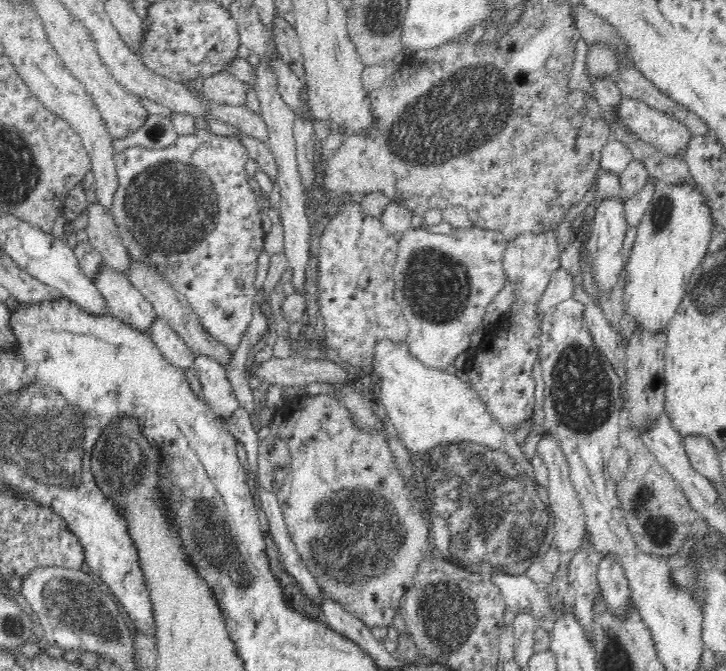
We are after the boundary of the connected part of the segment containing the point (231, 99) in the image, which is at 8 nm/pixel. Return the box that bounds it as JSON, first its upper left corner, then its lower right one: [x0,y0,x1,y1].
[202,71,247,106]

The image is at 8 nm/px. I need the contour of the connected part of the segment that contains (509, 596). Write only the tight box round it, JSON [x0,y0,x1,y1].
[487,571,552,619]

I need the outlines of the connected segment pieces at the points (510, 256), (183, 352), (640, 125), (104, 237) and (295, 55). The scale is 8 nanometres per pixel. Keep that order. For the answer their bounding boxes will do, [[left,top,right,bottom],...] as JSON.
[[460,230,561,432],[150,317,195,369],[616,96,694,156],[85,201,131,279],[272,12,305,79]]

